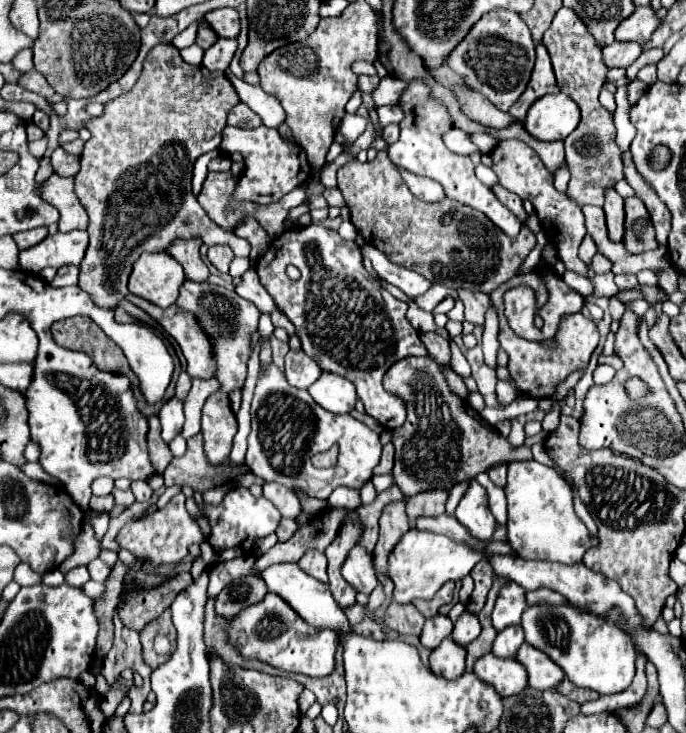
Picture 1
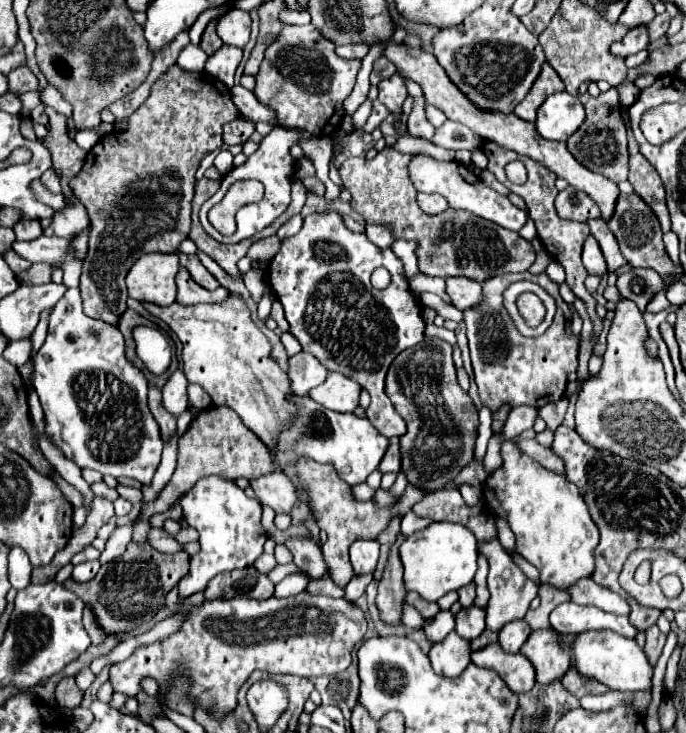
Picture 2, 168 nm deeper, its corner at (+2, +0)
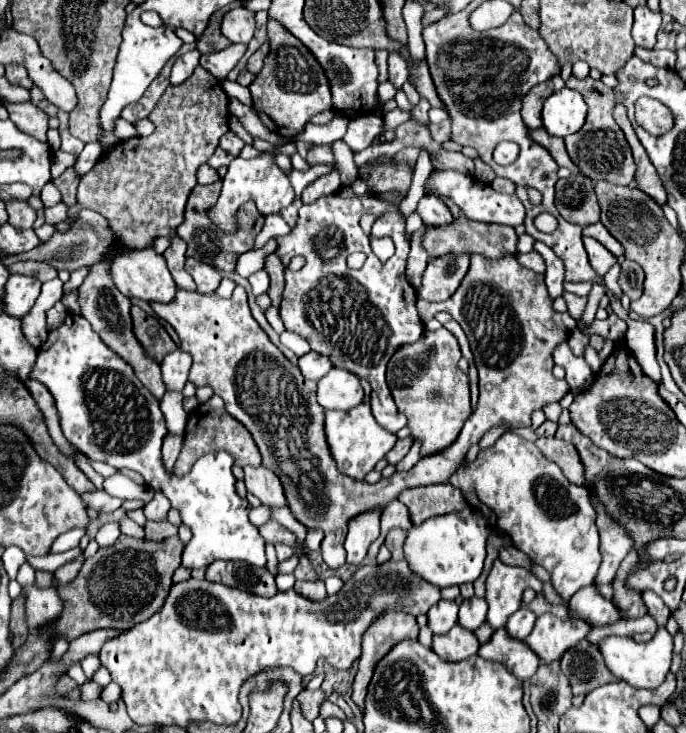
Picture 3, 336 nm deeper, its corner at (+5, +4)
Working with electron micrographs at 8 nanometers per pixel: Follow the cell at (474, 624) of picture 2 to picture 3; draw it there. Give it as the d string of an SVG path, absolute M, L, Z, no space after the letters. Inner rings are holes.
M470 598L470 600L464 600L460 604L460 612L458 612L458 624L462 628L468 628L470 632L474 632L480 624L484 624L486 620L486 602L484 598Z

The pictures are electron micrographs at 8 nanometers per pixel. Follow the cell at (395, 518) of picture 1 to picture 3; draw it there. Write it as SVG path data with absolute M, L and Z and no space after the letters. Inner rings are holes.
M386 610L380 616L376 616L368 632L364 632L360 666L352 684L352 700L360 708L360 712L364 712L364 696L380 656L384 656L400 640L416 640L416 636L418 636L416 618L410 616L408 612L396 610Z

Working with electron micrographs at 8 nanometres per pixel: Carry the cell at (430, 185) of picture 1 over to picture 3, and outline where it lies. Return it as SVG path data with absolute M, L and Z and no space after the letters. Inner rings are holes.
M424 196L418 202L416 212L426 226L444 226L444 224L450 224L454 218L452 212L448 210L448 206L436 196Z

